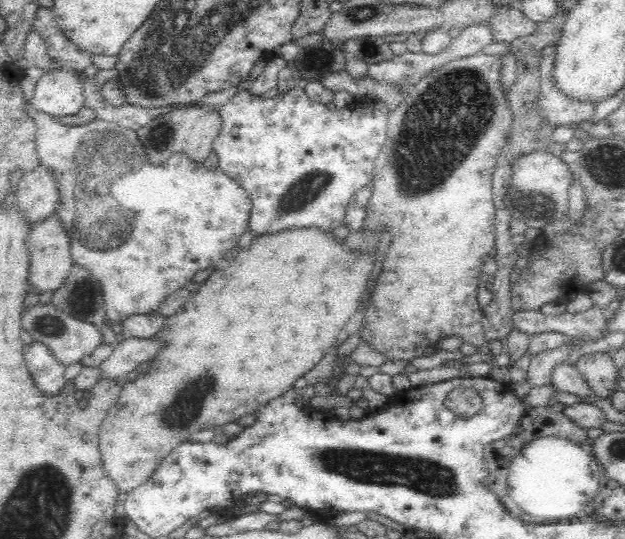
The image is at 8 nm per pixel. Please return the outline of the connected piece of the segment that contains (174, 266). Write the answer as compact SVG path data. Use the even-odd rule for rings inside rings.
M22 67L23 111L37 126L35 143L39 164L55 175L59 186L56 216L69 236L73 263L99 279L106 308L105 322L122 325L131 315L158 312L167 298L187 285L197 271L215 265L227 251L238 245L240 236L248 230L251 197L223 170L196 163L184 151L165 161L163 167L161 164L151 167L136 131L119 124L97 118L87 125L68 126L59 123L52 115L36 110L32 106L32 95L43 74L37 67ZM111 227L115 227L115 231L119 231L119 227L127 231L127 237L123 237L113 251L109 245L103 245Z

